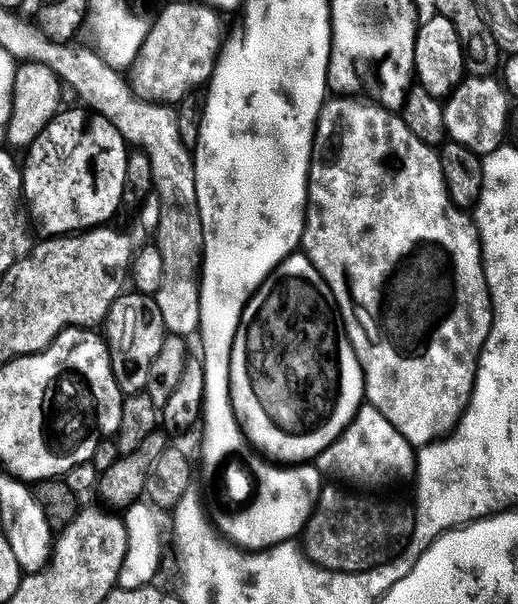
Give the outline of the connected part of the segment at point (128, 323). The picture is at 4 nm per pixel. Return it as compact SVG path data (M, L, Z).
M125 292L112 304L106 322L108 353L112 357L112 370L118 387L126 395L143 394L148 388L150 367L158 359L164 347L166 330L164 320L158 311L155 300L143 292Z

